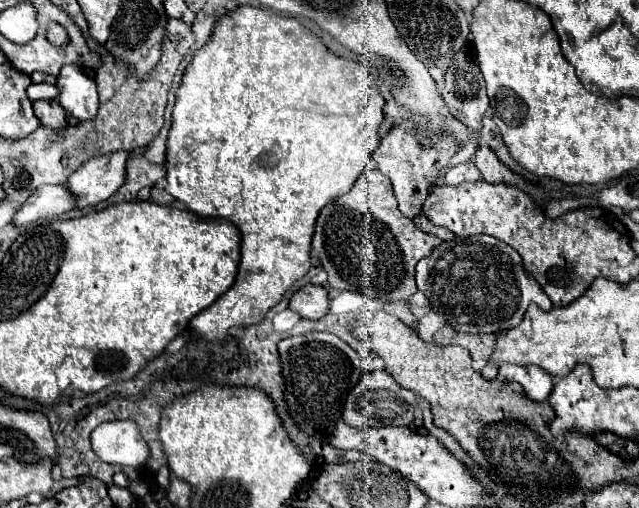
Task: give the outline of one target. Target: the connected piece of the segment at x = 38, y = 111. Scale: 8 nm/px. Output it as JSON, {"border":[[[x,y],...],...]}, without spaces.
{"border":[[[43,99],[33,103],[35,117],[41,121],[41,125],[51,129],[65,129],[67,127],[67,115],[65,109],[59,105],[57,99]]]}

